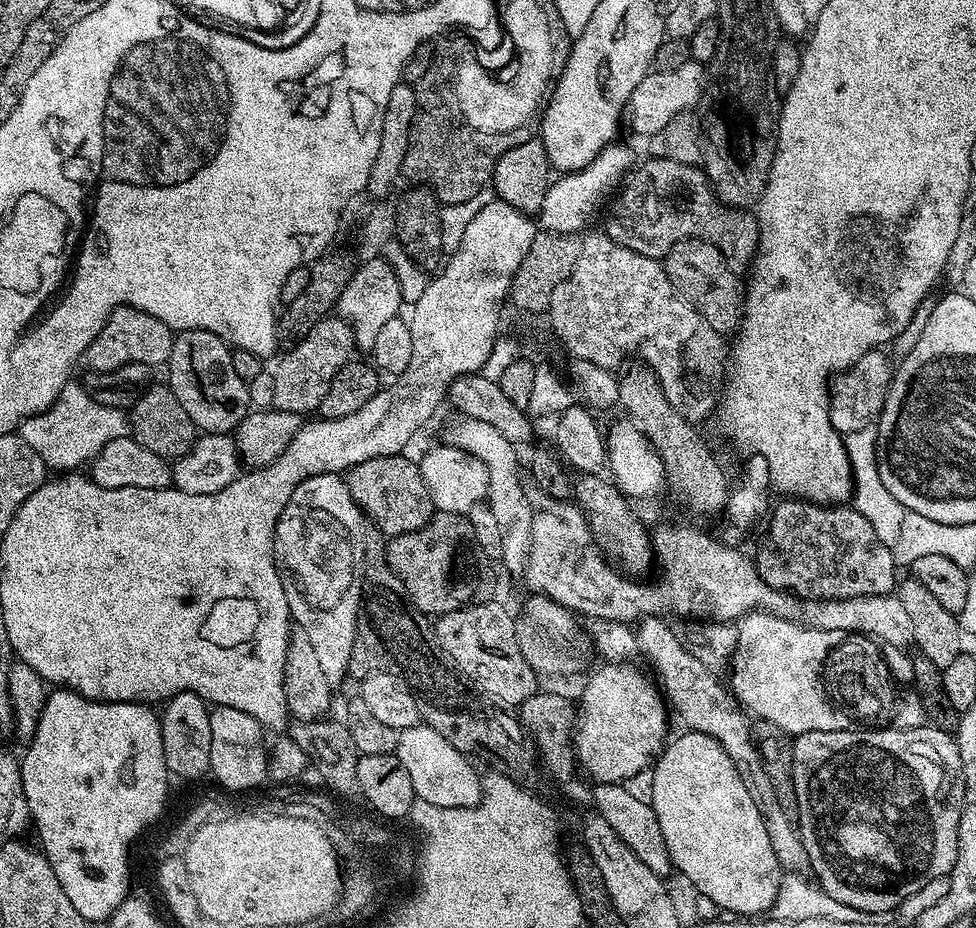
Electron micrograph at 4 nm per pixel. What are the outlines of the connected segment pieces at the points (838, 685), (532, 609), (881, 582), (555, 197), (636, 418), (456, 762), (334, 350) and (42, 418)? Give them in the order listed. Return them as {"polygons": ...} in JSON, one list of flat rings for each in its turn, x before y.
{"polygons":[[[761,610,752,611,748,615,741,616,736,629,736,650,732,654,732,684,730,692,736,702,744,709,745,713,751,714,756,720,774,722,782,731,795,738,807,732,825,732,826,730,846,730,856,728,867,730,870,728,882,728,888,725,894,728,918,728,925,723,926,717,922,710,922,702,916,696,916,685,912,683,912,661,906,655,905,649,893,648,892,676,888,673,888,664,884,661,881,645,860,632,847,632,846,630,824,630,808,627,806,623,788,621,786,618,776,617,770,612]],[[536,594,530,599,533,600,525,604,524,613,515,617,518,650,522,650,522,658,526,658,541,677,572,676,582,671,588,660,588,648,576,633,573,613,547,595]],[[784,498,779,502,781,504,777,508,775,505,767,517,768,529,760,540,760,549,754,552,757,572,772,588,792,593,805,602,886,596,895,589,898,567,892,549,878,539,876,531,861,512,844,504,812,504,795,498]],[[613,142,607,148,603,148,598,158,594,158,594,162,590,162,582,170,561,175,557,184,556,181,549,183,546,202,538,214,539,219,544,219,543,227,547,231,580,234,589,227,587,224,595,218,596,211,604,204,604,199,606,204,634,167,631,150,620,143]],[[643,362,635,363,630,365,624,373,619,373,619,407,624,407,628,411,625,412,627,419,636,424,638,430,644,432,646,439,654,446,658,458,662,458,667,487,676,491,677,498,685,500,696,512,716,512,719,508,721,511,728,499,730,484,724,481,724,472,720,469,719,462,712,457,707,444,700,438,700,432,696,429,699,427,693,421,682,418,682,414,678,414,678,410,674,410,674,406,670,406,670,402,662,390,662,386,656,381,652,369]],[[426,723,401,728,399,733,394,754,410,774,416,799,425,800,439,808,475,808,479,804,482,776,476,773,477,765,469,757,450,746,450,742,446,742,446,738,438,734,438,730]],[[336,314,325,316,317,322,314,330,310,330,310,334,299,337,293,344,296,345,284,357,281,355,275,361,272,408,277,412,287,412,289,416,304,418,319,409,322,398,326,398,326,390,330,390,330,382,334,382,334,374,354,359,358,349,354,330,347,320,341,320]],[[69,382,45,412,22,421,18,435,39,454,49,469,76,470,81,467,79,464,87,465,92,461,106,442,129,435,130,420,122,413,120,408,94,402,83,383]]]}

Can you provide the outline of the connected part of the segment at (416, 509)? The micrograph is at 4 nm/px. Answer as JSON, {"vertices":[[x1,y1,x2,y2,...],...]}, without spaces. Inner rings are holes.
{"vertices":[[401,454,370,458,357,464,346,476,348,489,360,511,388,538,410,534,429,524,434,515,432,495,422,478,420,465,406,457]]}

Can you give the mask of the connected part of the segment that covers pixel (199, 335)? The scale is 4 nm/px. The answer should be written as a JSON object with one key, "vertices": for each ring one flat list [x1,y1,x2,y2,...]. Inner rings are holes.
{"vertices":[[210,330,176,332,166,371,168,388,201,433,209,436,235,433,237,426,248,417,251,405,248,381,238,378,232,348,221,336,210,334]]}

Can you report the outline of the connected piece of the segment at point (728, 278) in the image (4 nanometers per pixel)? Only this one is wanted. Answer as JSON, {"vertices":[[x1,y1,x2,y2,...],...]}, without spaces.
{"vertices":[[679,240,664,255,662,263,670,282,676,287,678,295,692,305,692,309,710,325,713,332,732,334,739,329,744,312,742,284,741,281,740,284,736,281,737,273,728,265,726,258,718,250,718,246,714,246,708,240]]}

